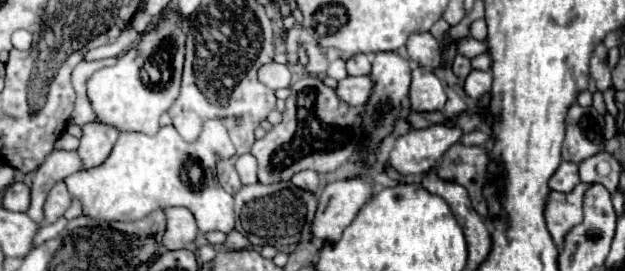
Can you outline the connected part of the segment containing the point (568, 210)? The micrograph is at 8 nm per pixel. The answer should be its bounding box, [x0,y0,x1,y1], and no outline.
[544,183,590,247]

